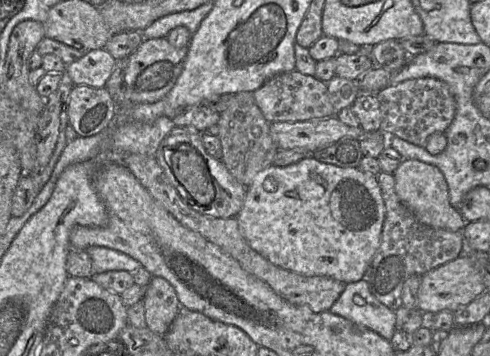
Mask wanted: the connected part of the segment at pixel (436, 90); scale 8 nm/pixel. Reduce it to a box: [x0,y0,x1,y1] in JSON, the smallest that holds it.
[375,77,457,146]

